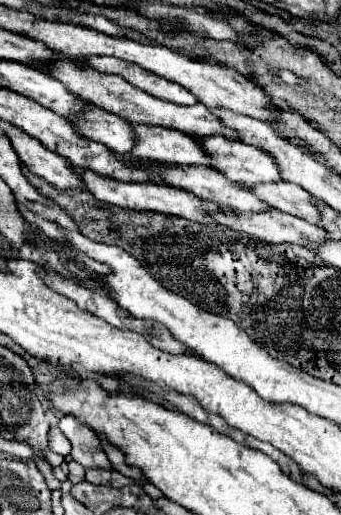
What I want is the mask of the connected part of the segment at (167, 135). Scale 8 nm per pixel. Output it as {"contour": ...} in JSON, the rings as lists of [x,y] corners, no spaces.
{"contour":[[[134,125],[134,131],[138,131],[138,143],[134,145],[132,151],[134,157],[176,163],[176,165],[208,167],[210,161],[208,155],[200,149],[200,145],[192,137],[180,131],[154,125]]]}

